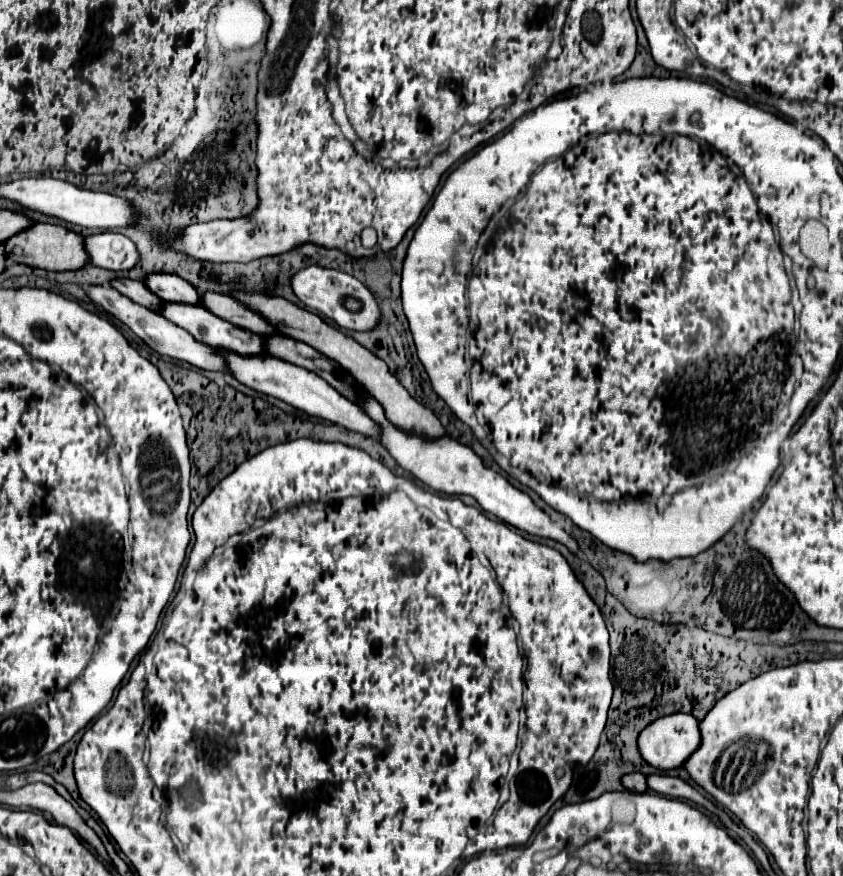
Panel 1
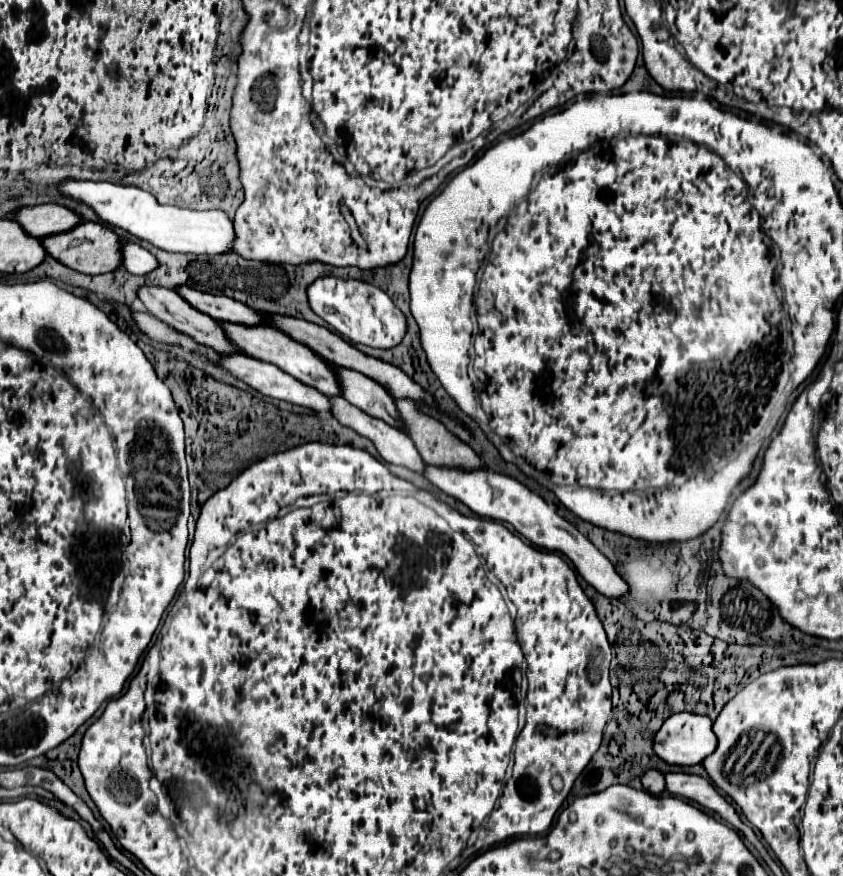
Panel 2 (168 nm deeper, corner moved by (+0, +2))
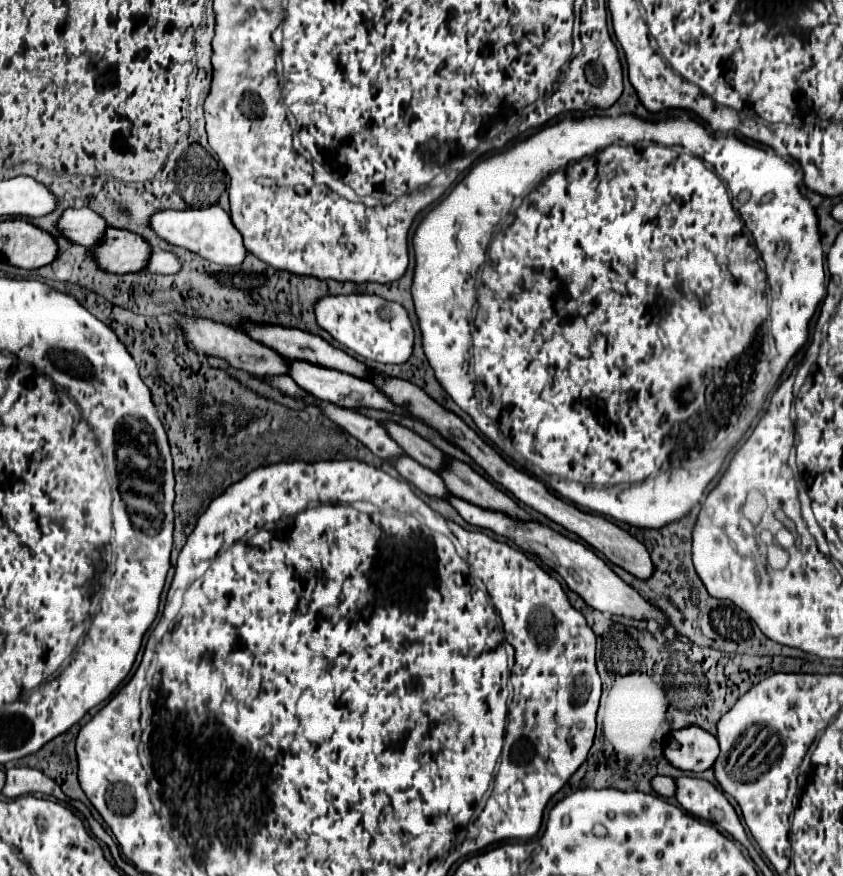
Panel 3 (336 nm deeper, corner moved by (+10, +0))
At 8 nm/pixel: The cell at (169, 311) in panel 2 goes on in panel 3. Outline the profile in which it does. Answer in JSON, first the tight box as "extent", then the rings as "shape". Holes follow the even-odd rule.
{"extent":[174,316,290,376],"shape":[[[174,316],[174,318],[182,326],[186,336],[192,340],[194,350],[198,350],[202,354],[224,358],[234,368],[242,368],[242,370],[256,374],[256,376],[286,376],[290,372],[288,360],[282,358],[276,350],[252,340],[250,336],[246,336],[246,334],[242,334],[230,326],[218,324],[214,320],[198,320],[198,318],[190,318],[190,316]]]}

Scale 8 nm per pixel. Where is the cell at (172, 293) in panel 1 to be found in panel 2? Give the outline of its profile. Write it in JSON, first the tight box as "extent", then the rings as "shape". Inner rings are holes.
{"extent":[176,286,264,326],"shape":[[[180,286],[180,290],[176,290],[190,306],[196,306],[196,310],[216,318],[216,320],[226,320],[226,322],[234,322],[234,324],[246,324],[246,326],[254,326],[254,324],[262,324],[264,322],[264,314],[248,308],[246,304],[226,298],[226,296],[212,296],[212,294],[200,294],[200,290],[190,290],[190,286]]]}

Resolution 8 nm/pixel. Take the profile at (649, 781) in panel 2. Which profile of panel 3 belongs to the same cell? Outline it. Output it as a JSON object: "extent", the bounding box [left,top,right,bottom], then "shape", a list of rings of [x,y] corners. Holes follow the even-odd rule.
{"extent":[652,776,676,798],"shape":[[[656,776],[652,780],[652,788],[658,796],[662,798],[672,798],[674,796],[674,788],[676,788],[676,780],[668,778],[668,776]]]}

